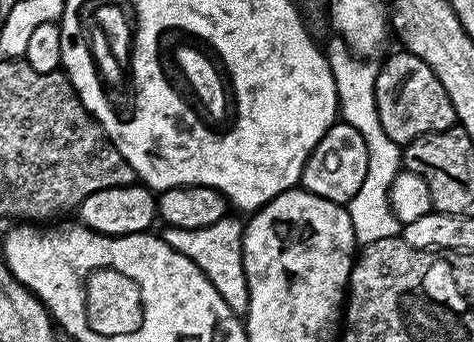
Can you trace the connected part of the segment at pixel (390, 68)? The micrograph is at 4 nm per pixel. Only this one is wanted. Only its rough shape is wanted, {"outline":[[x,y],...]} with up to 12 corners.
{"outline":[[397,52],[374,75],[388,139],[455,128],[432,67]]}

